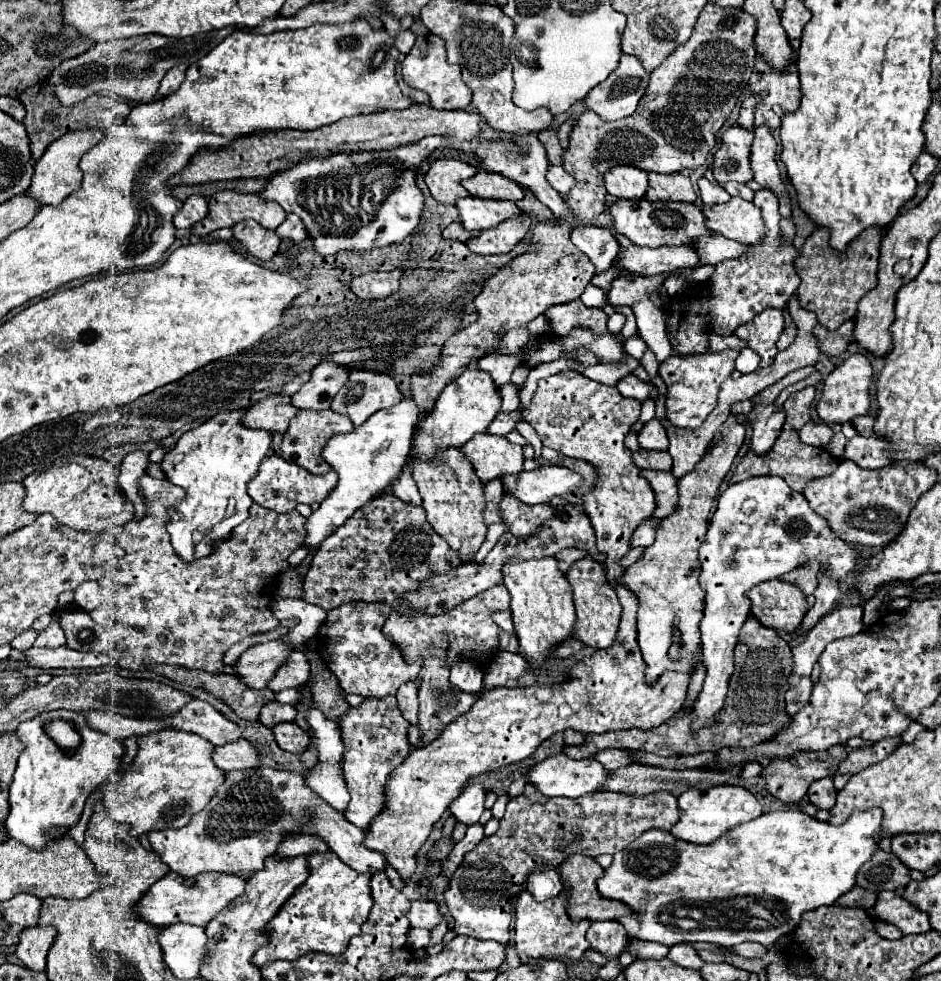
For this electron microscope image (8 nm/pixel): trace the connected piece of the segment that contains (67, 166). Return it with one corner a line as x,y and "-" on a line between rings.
77,131
77,133
67,133
63,137
59,137
57,141
53,141
47,151
43,153
43,157
35,163
35,173
31,179
31,187
27,189
29,197
33,197
35,201
39,201
41,205
57,205
59,201
63,201
67,195
71,195
79,185
81,185
81,169
79,169
79,159
103,139
103,131

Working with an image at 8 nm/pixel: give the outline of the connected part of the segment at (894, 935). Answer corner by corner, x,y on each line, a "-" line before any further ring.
877,921
875,927
877,927
877,933
879,933
881,937
885,937
885,939
901,939
901,937
903,937
903,933
901,933
895,925
891,925
891,923

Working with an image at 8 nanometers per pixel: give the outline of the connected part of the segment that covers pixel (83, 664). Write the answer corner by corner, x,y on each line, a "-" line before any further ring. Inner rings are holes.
31,647
25,651
25,663
39,669
89,669
113,663
105,653
77,653
69,647
57,649
37,649

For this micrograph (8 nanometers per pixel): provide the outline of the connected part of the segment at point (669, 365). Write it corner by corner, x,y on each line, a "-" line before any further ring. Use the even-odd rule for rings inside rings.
727,349
719,353
705,353
705,355
693,355
693,357
679,357
671,355
665,363
659,365
659,375
667,385
667,419
677,427
699,427
705,417
713,411
717,405
717,393
721,381
729,377
735,369
735,359
739,351

